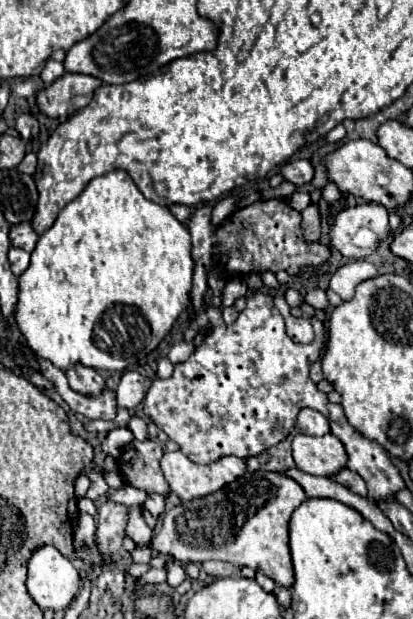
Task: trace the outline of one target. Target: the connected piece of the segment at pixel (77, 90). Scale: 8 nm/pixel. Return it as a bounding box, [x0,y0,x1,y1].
[37,73,103,118]

